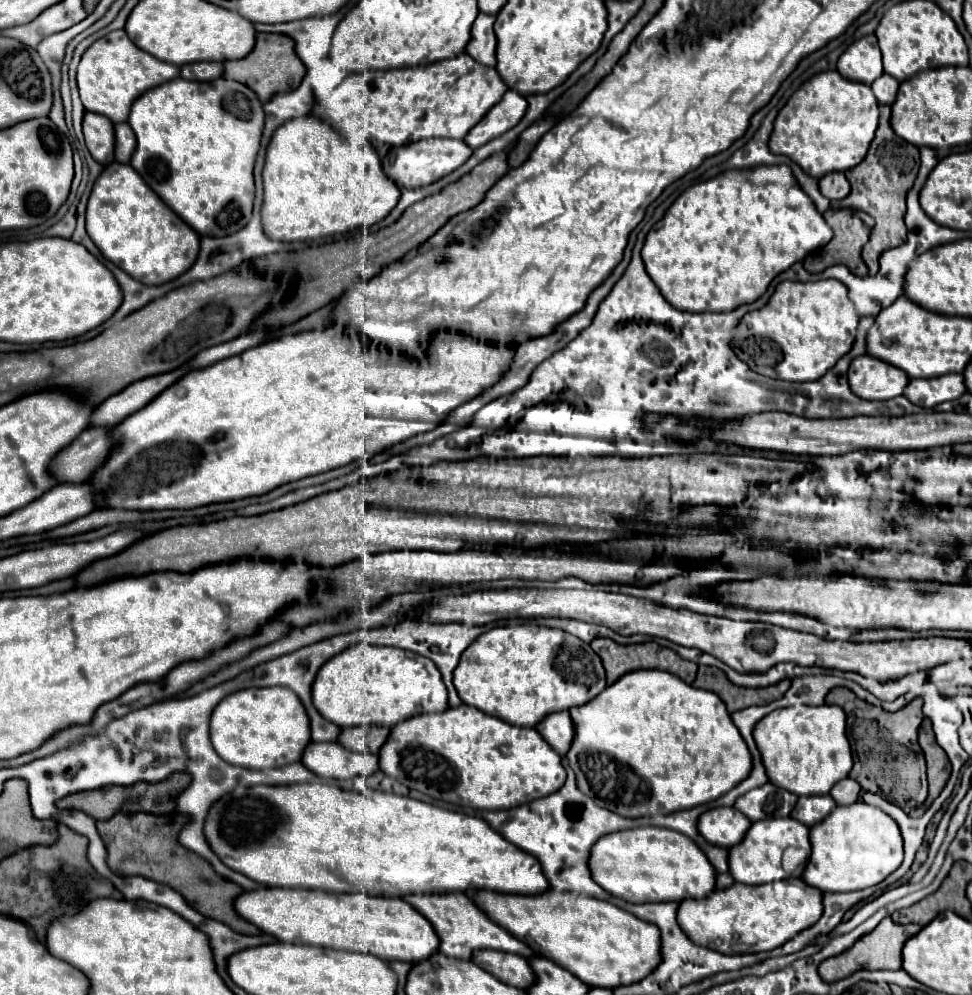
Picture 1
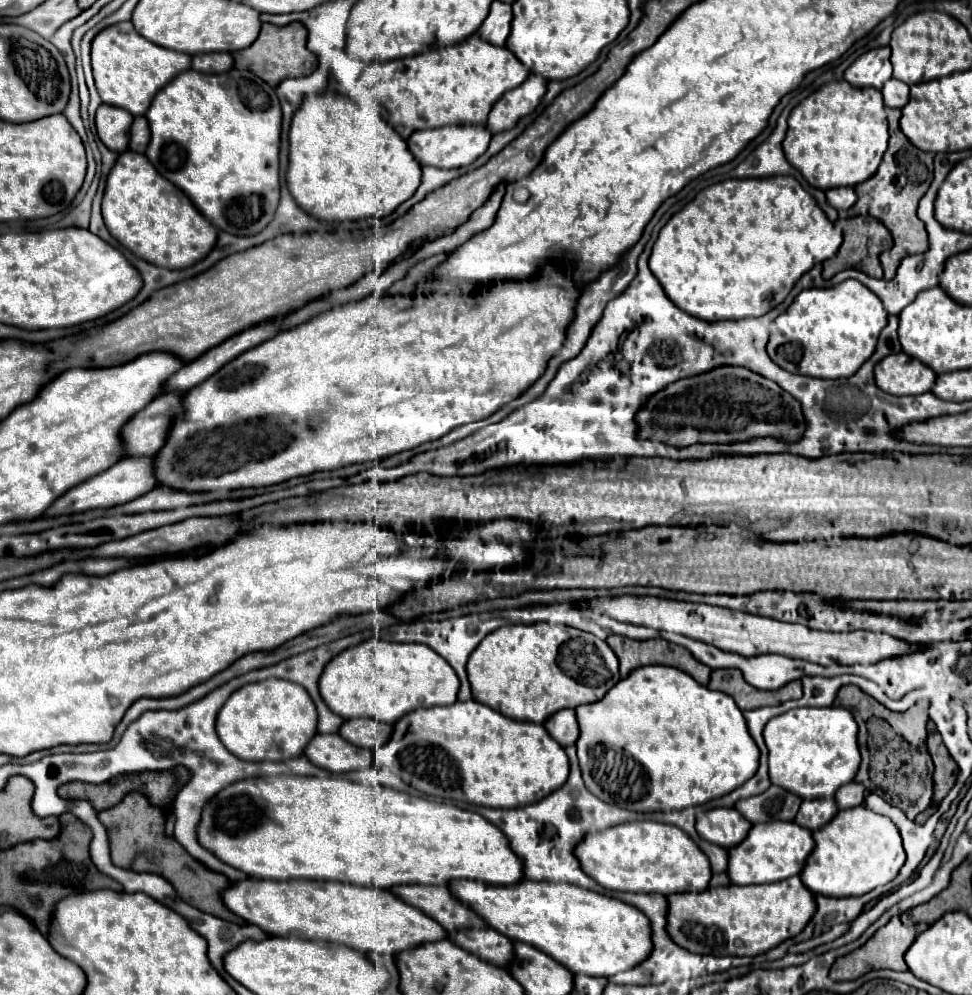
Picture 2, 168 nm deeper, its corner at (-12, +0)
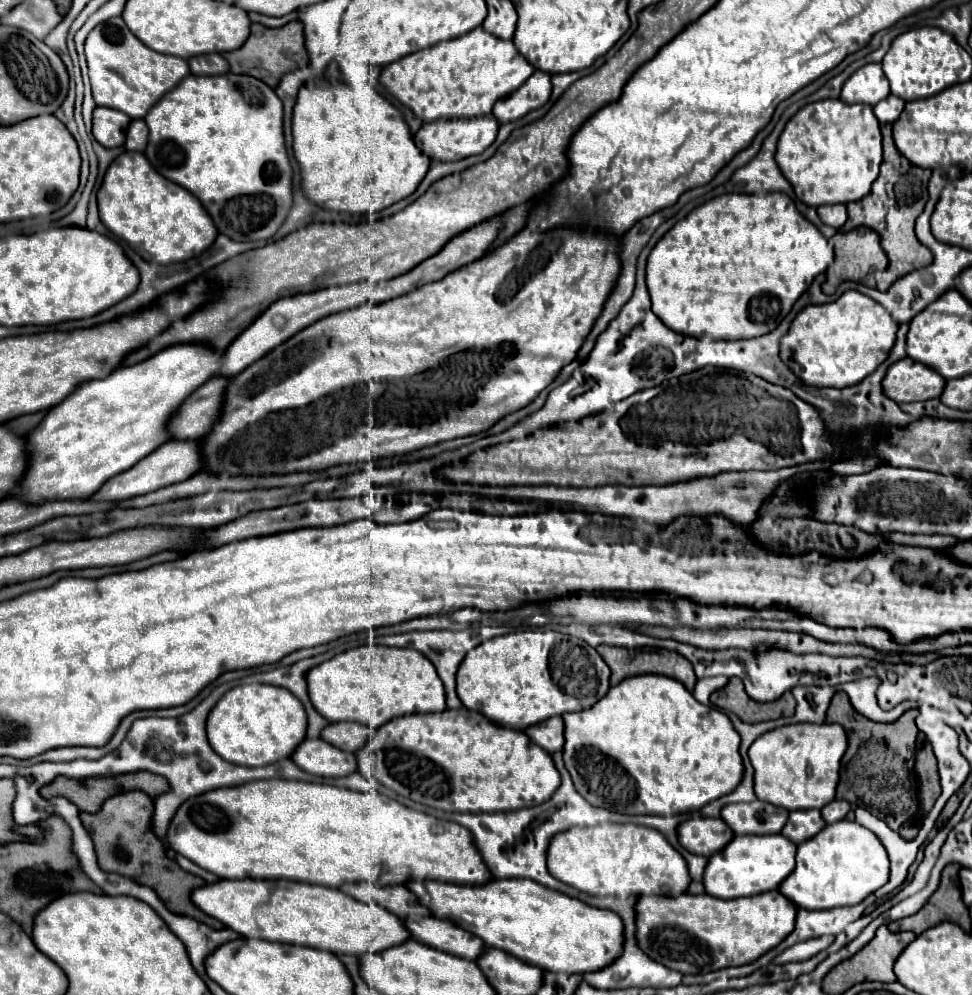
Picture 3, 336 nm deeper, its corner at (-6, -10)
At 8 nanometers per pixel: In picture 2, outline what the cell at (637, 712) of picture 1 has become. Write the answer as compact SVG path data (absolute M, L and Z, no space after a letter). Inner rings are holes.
M648 665L634 669L602 701L576 707L576 719L580 725L578 761L586 787L598 799L622 809L672 811L702 805L734 791L758 769L758 747L734 699L698 685L688 673L674 667Z

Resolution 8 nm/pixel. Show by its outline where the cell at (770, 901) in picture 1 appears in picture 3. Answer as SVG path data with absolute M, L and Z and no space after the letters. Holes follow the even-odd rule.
M780 891L752 897L718 899L712 895L640 897L636 903L636 937L646 955L686 975L748 965L780 945L794 927L798 907Z

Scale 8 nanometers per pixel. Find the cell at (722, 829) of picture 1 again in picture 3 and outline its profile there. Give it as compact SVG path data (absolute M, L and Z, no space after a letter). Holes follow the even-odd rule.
M700 817L684 821L678 827L678 839L684 849L710 857L716 851L722 851L734 839L734 833L722 819Z

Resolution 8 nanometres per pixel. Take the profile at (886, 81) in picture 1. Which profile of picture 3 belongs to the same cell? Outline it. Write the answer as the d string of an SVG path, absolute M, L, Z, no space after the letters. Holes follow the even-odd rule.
M888 95L880 103L874 105L874 115L878 117L880 123L894 123L904 109L904 101L896 95Z

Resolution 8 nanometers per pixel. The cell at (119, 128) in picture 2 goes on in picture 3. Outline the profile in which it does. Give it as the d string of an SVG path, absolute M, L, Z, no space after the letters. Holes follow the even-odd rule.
M96 107L92 135L102 147L108 147L108 149L122 147L126 139L128 123L130 123L130 117L124 115L122 111L108 109L108 107Z

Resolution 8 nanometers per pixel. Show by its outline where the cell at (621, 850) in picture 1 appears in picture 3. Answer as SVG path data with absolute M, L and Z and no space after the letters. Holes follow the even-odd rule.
M612 825L582 827L558 833L548 847L550 873L590 895L668 895L678 897L688 891L690 873L684 857L664 839L664 835L640 825Z

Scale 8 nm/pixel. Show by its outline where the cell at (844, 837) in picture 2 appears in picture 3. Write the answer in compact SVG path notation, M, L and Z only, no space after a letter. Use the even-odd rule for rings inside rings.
M842 819L826 825L816 837L798 845L796 869L780 885L780 893L802 909L848 907L862 903L870 893L884 887L888 879L890 859L880 839L860 823Z

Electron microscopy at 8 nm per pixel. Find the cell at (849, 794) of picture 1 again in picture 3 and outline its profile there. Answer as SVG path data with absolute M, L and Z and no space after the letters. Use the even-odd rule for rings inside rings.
M834 799L822 809L822 817L824 817L826 823L836 823L836 821L842 821L848 811L850 811L850 803L848 801Z

